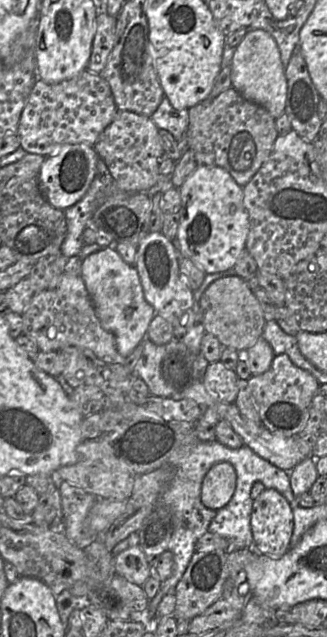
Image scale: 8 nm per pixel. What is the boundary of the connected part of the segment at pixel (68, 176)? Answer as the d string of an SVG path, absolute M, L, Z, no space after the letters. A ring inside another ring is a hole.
M79 143L64 145L47 156L39 172L39 187L45 199L55 208L65 210L78 202L96 175L98 155L93 146Z

